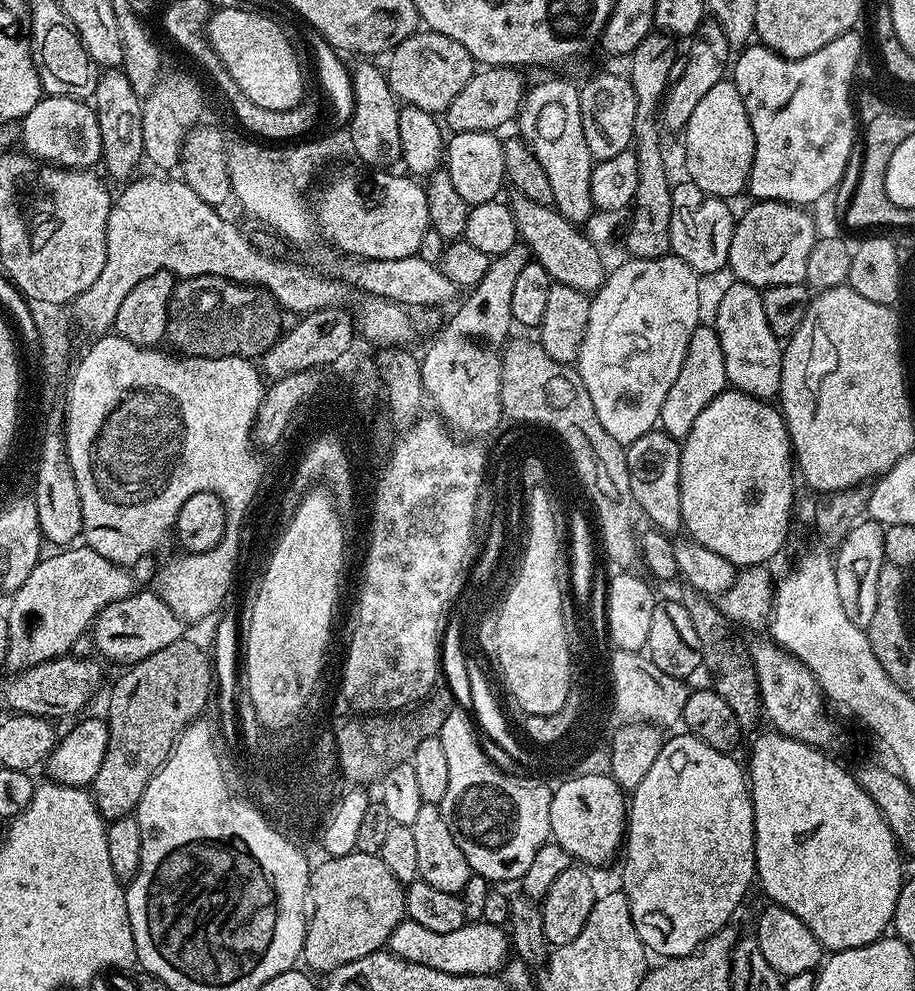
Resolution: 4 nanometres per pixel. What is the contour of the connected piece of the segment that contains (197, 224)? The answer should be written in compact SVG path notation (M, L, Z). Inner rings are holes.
M176 178L176 180L139 180L133 179L131 182L125 183L124 188L120 192L120 197L115 197L112 200L112 209L108 215L106 222L106 266L102 266L102 274L98 274L98 282L94 282L94 286L90 286L90 290L86 290L78 299L73 300L70 305L72 316L80 328L85 328L89 332L89 337L99 338L109 331L115 325L116 315L118 314L118 306L122 306L122 298L126 298L126 294L130 294L130 290L134 290L134 286L138 286L138 282L142 282L142 278L150 278L150 274L155 272L171 272L177 278L187 278L190 276L225 276L228 280L233 280L239 284L254 284L258 288L267 288L269 294L279 302L281 309L285 313L298 312L297 314L305 314L314 311L322 311L327 308L338 308L350 310L355 321L355 331L365 336L370 343L375 346L408 346L411 345L412 340L412 320L409 309L405 308L403 304L395 304L386 298L378 296L371 296L368 292L358 292L349 284L345 284L339 278L333 278L327 274L321 275L319 271L311 272L308 268L303 268L300 264L291 264L288 260L279 260L276 256L271 256L268 252L263 252L260 248L255 248L250 241L244 237L244 232L236 224L231 224L224 216L219 216L217 209L213 205L202 202L202 198L198 198L198 194L194 194L194 190L190 190L190 186L184 183L183 179Z

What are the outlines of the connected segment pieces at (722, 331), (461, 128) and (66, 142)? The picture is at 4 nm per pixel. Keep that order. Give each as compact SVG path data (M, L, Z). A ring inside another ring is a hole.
M732 282L716 304L714 327L722 342L722 358L726 358L726 378L735 391L745 392L759 400L771 401L780 395L782 358L781 337L770 330L762 311L761 289L747 282Z
M488 66L483 70L473 71L470 82L458 90L458 98L450 102L442 120L453 133L458 132L496 132L503 124L517 119L526 95L526 83L519 76L516 68Z
M45 95L34 106L34 110L24 116L22 127L23 151L45 164L54 164L57 168L88 170L101 163L102 134L98 130L96 109L91 103L75 100L73 96Z

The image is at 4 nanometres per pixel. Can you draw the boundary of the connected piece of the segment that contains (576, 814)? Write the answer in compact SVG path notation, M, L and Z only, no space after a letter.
M594 774L571 784L561 782L552 788L550 802L551 839L561 844L573 861L584 866L608 864L621 851L626 840L629 805L625 789L616 785L611 776Z

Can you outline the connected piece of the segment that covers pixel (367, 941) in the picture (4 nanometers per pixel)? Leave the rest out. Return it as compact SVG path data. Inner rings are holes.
M353 851L347 855L327 857L324 860L309 871L306 902L310 911L305 925L302 953L303 963L306 962L311 971L316 970L320 972L319 974L327 974L339 965L357 961L358 958L383 949L388 943L390 934L407 915L405 887L392 874L381 856Z

